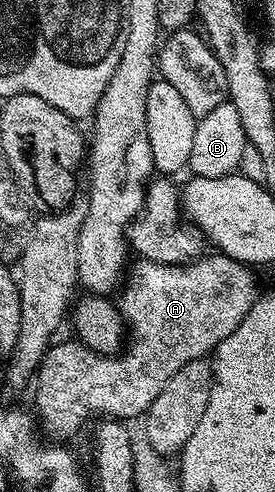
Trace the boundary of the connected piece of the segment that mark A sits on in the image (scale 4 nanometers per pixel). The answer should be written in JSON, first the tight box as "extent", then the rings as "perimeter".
{"extent":[34,255,258,443],"perimeter":[[[201,255],[195,261],[189,261],[187,265],[163,265],[162,263],[154,263],[153,261],[146,261],[143,259],[137,260],[136,266],[131,266],[130,272],[126,277],[126,284],[123,286],[124,294],[118,301],[118,310],[130,330],[130,340],[127,342],[126,348],[119,356],[104,356],[95,353],[95,351],[82,347],[80,341],[70,339],[70,341],[57,340],[55,343],[48,346],[48,350],[44,352],[44,358],[36,371],[34,378],[34,390],[36,389],[36,409],[34,408],[34,417],[38,422],[39,428],[44,429],[49,433],[51,440],[56,443],[67,442],[67,437],[72,437],[84,425],[84,416],[87,415],[88,409],[92,413],[100,413],[105,418],[115,419],[129,419],[128,417],[143,418],[147,409],[150,407],[154,399],[158,398],[162,389],[166,387],[166,383],[170,382],[182,367],[195,360],[202,360],[209,355],[215,353],[216,348],[222,343],[222,339],[226,339],[226,335],[230,335],[230,331],[234,331],[234,327],[238,327],[238,323],[242,323],[242,319],[246,319],[246,315],[250,311],[250,307],[254,307],[254,303],[258,299],[258,292],[256,293],[256,277],[249,266],[242,262],[236,262],[230,257],[223,255],[215,255],[216,257],[208,257],[209,255]]]}

